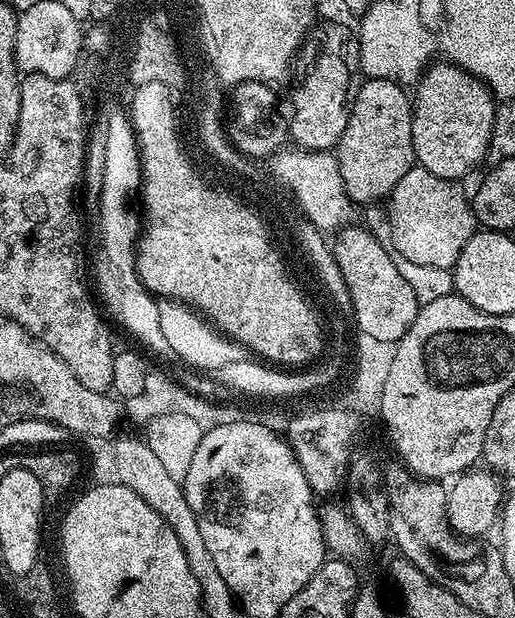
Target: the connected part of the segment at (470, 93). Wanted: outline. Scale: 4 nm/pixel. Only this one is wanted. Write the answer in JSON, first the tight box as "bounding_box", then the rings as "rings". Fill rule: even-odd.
{"bounding_box":[411,62,496,180],"rings":[[[432,62],[413,87],[411,120],[416,164],[424,167],[429,173],[437,173],[437,177],[462,180],[462,175],[469,174],[479,162],[482,164],[487,158],[487,146],[489,137],[493,133],[496,106],[495,96],[475,75],[461,69],[456,63]]]}

